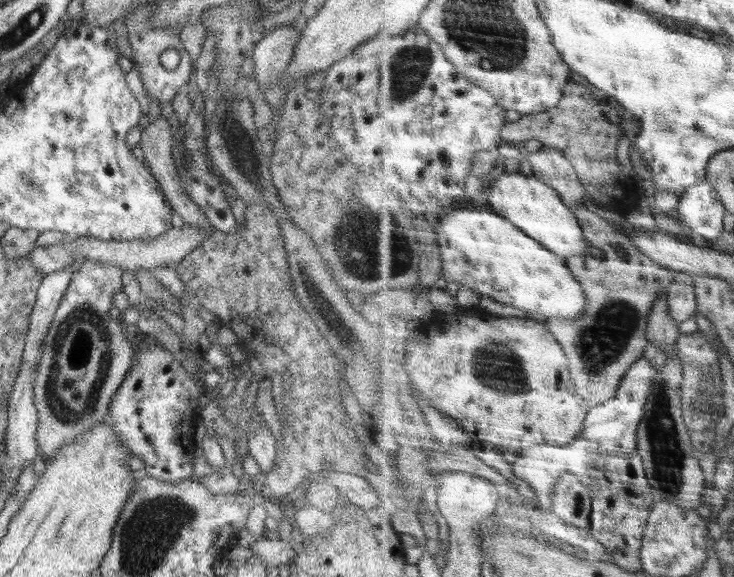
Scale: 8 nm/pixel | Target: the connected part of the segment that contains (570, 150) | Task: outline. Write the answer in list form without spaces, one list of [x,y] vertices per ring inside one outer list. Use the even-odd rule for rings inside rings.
[[[576,82],[568,84],[566,94],[557,107],[523,115],[519,121],[506,124],[500,134],[504,141],[511,143],[519,144],[533,138],[542,140],[544,146],[563,150],[578,171],[587,192],[603,209],[627,213],[640,198],[637,182],[622,172],[618,162],[618,146],[624,138],[622,128],[608,118],[604,106],[592,96],[592,92]]]

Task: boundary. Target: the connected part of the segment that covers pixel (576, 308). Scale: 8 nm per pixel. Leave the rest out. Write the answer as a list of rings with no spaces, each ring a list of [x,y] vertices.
[[[473,201],[444,214],[432,238],[440,238],[442,248],[443,277],[448,282],[458,282],[481,295],[491,296],[500,303],[524,312],[540,313],[548,318],[579,319],[590,306],[582,284],[568,267],[566,257],[552,252],[545,244],[528,236],[517,224],[493,209],[477,206]]]

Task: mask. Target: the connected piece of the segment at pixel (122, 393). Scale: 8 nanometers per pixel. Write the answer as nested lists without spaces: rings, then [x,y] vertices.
[[[146,334],[135,350],[136,364],[130,367],[117,393],[111,398],[108,419],[127,448],[129,456],[142,458],[148,475],[174,484],[195,478],[194,431],[200,416],[200,382],[160,343]]]

